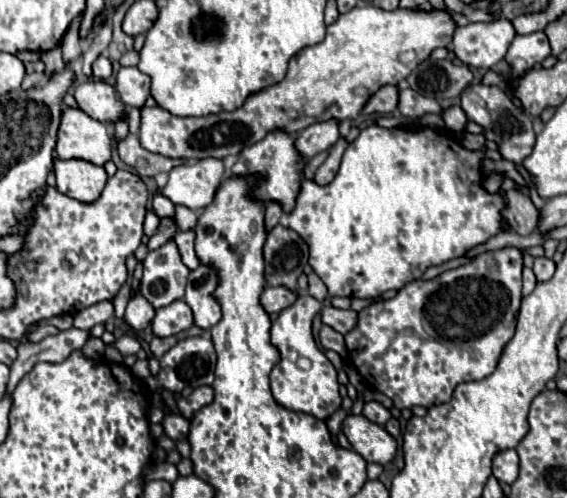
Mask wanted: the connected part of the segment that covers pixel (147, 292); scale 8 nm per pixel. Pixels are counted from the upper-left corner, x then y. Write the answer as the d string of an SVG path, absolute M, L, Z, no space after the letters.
M169 240L157 250L151 250L143 262L141 292L155 306L169 306L183 298L189 268L181 262L177 244Z

